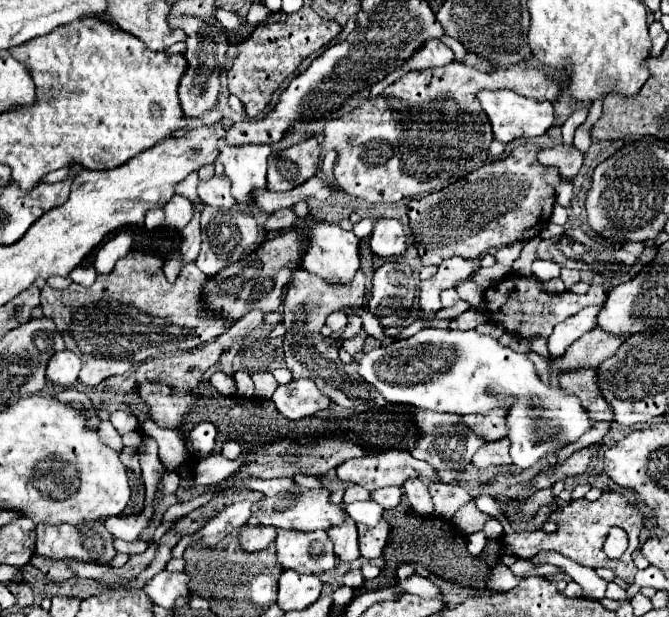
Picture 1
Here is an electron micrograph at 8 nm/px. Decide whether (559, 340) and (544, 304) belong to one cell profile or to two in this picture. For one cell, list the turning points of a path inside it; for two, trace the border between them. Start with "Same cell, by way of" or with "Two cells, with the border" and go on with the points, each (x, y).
Two cells, with the border (548, 338), (552, 334), (554, 327), (570, 315), (575, 315), (584, 307), (590, 305), (603, 305)

